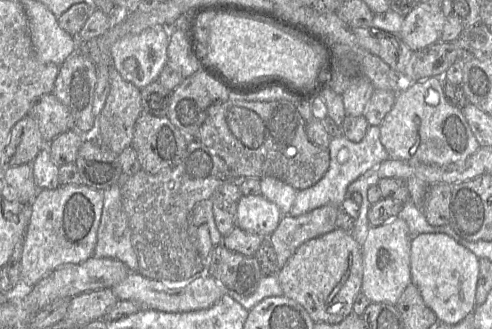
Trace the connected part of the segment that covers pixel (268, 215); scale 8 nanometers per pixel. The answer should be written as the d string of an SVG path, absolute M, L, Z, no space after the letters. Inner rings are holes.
M242 195L235 213L237 227L269 237L277 228L283 214L277 205L260 195Z

